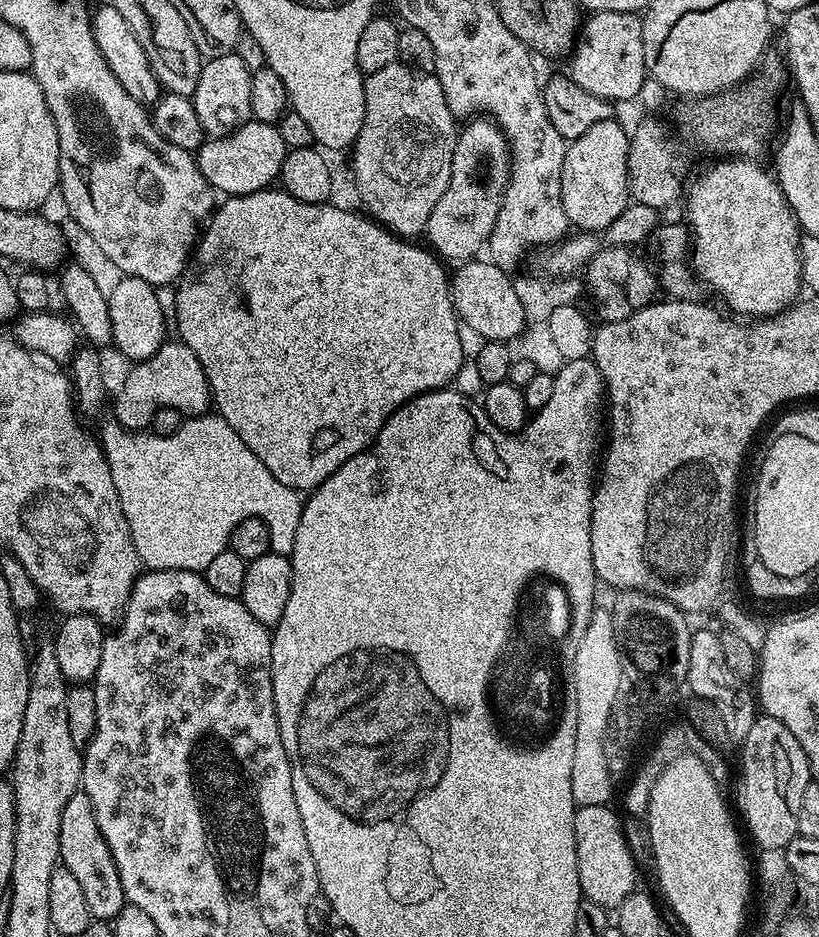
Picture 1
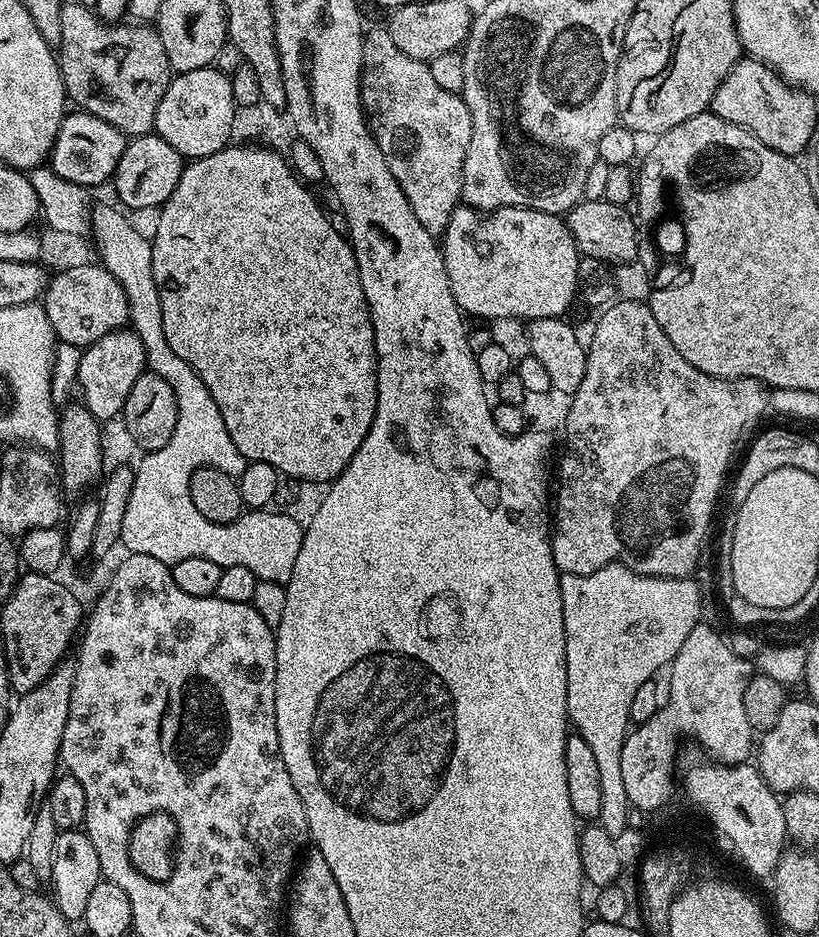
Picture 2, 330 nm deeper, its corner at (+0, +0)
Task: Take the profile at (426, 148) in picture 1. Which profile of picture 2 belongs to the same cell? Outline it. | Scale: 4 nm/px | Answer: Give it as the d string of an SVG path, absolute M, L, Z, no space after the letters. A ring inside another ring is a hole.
M380 26L380 28L367 29L364 32L362 66L360 67L360 101L364 103L365 117L370 118L372 136L382 150L382 158L386 158L386 166L390 166L390 174L394 174L398 186L402 186L402 190L414 210L414 218L418 218L418 222L422 222L422 226L426 226L429 234L439 237L444 233L446 226L450 222L450 214L454 214L454 210L461 203L462 170L466 162L466 150L470 146L470 130L472 129L470 126L470 114L464 105L463 96L450 90L442 90L442 86L438 86L437 80L430 75L427 63L418 58L410 58L410 54L402 54L402 50L398 50L398 45L394 42L394 38L390 38L387 27Z

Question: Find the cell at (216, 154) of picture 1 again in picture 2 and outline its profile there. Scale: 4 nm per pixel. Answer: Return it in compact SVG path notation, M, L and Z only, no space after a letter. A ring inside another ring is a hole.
M149 134L133 136L128 141L122 158L118 158L118 166L110 181L111 187L116 187L116 196L125 209L153 208L159 209L174 194L174 186L184 172L186 160L166 142L166 138Z

